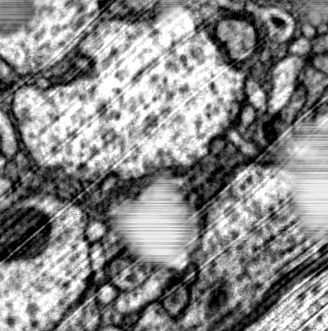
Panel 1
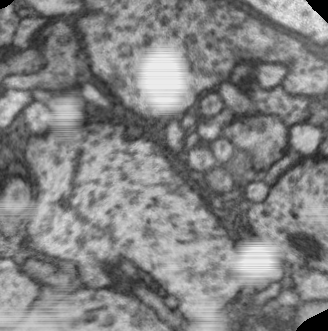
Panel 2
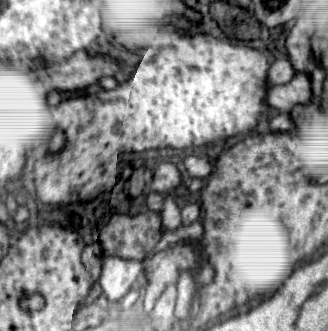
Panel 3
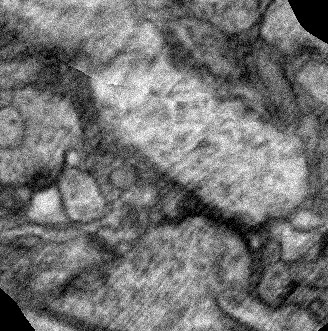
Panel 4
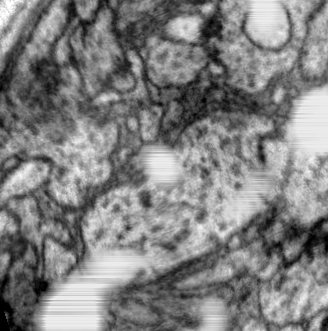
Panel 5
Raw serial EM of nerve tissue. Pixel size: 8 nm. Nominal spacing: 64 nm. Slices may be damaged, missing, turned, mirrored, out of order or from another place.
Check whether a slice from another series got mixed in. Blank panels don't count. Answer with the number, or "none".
none

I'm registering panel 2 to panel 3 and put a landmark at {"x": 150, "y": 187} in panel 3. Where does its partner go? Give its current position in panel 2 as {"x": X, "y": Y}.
{"x": 214, "y": 157}

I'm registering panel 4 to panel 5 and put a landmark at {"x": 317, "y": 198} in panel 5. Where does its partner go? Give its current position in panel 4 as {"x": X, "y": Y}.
{"x": 129, "y": 0}

